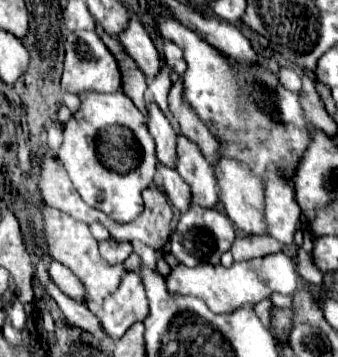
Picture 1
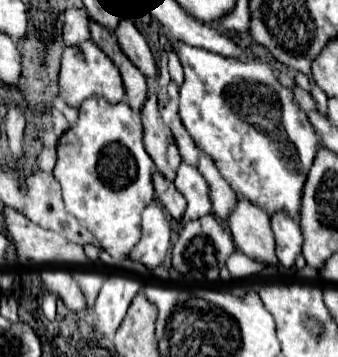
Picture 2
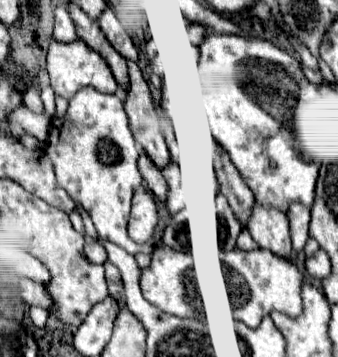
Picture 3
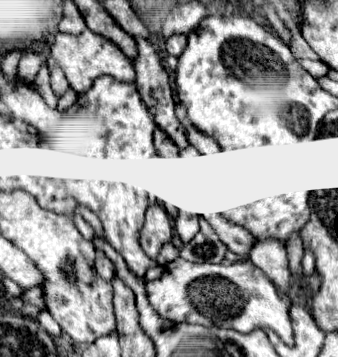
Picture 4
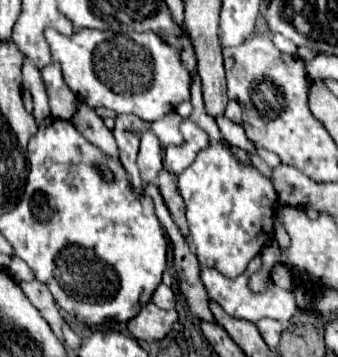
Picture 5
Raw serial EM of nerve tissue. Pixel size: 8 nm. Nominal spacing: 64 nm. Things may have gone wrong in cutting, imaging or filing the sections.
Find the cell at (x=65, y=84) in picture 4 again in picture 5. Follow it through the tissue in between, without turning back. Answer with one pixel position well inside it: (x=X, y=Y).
(x=281, y=276)

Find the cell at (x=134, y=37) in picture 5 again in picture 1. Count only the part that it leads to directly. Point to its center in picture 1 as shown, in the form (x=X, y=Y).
(x=226, y=290)

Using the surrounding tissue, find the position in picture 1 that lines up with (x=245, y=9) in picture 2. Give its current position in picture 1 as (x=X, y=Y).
(x=246, y=0)

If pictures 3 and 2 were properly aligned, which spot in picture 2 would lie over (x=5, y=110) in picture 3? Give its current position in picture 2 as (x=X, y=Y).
(x=12, y=124)

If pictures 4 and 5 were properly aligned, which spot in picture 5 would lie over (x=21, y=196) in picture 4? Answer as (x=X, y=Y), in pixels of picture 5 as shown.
(x=316, y=177)

